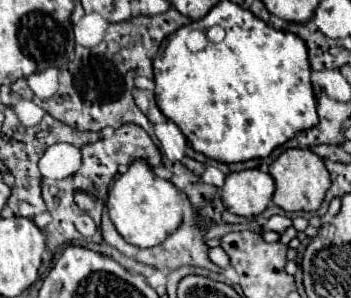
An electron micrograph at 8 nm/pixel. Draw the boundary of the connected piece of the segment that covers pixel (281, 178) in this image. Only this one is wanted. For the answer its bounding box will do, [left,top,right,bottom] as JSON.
[270,149,330,211]

